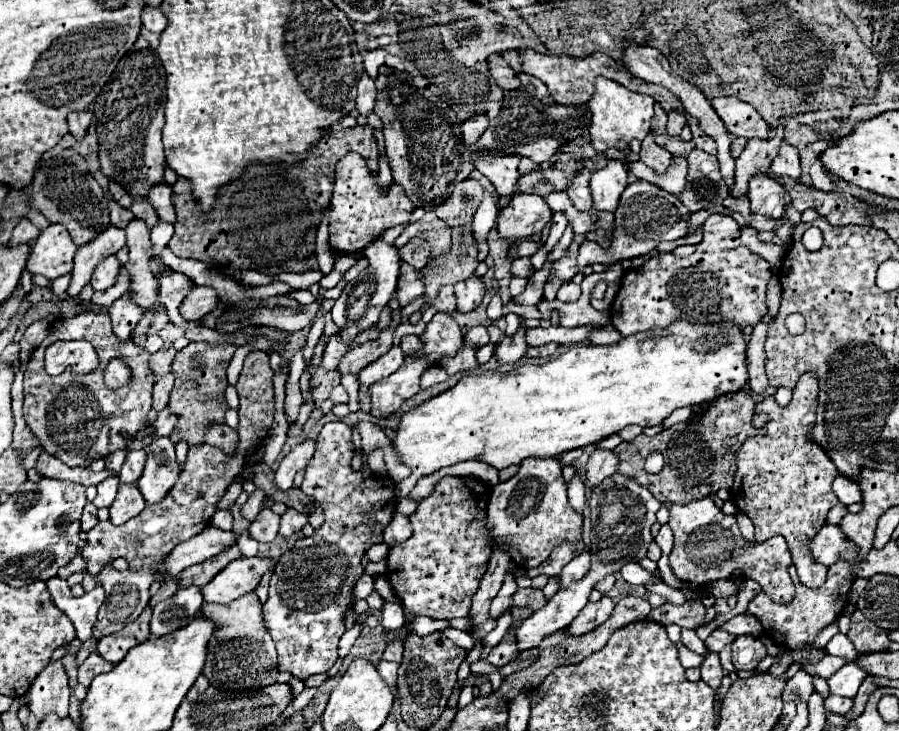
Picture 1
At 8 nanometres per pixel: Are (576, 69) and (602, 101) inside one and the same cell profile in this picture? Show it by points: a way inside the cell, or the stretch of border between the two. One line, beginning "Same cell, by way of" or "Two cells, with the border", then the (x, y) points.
Two cells, with the border (588, 104), (594, 96), (595, 82), (598, 77), (608, 78), (632, 91), (652, 96), (652, 99), (655, 99), (657, 104)

